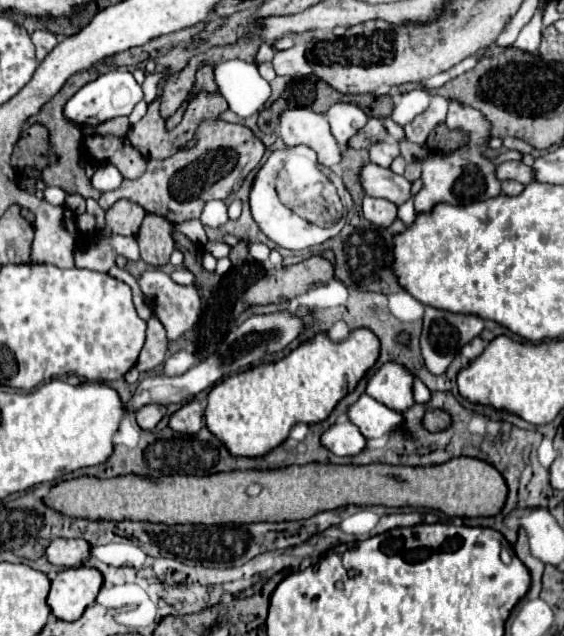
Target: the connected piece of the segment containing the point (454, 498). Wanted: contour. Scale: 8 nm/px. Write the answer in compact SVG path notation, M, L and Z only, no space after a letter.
M452 458L442 466L386 466L386 464L306 464L288 466L282 470L234 470L212 476L162 476L162 478L142 478L142 476L116 476L110 480L100 478L74 478L64 480L50 488L44 504L70 518L86 520L144 520L162 524L250 524L250 522L284 522L302 520L318 512L336 510L342 506L414 506L414 508L434 508L448 516L492 516L498 514L506 500L506 482L502 474L478 458Z

